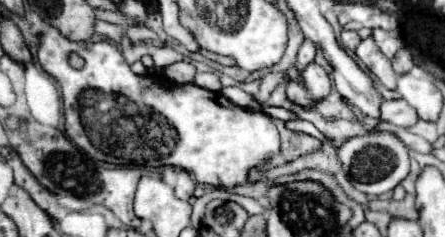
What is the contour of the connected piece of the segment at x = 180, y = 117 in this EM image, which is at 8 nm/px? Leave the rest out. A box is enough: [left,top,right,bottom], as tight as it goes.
[37,26,281,190]

